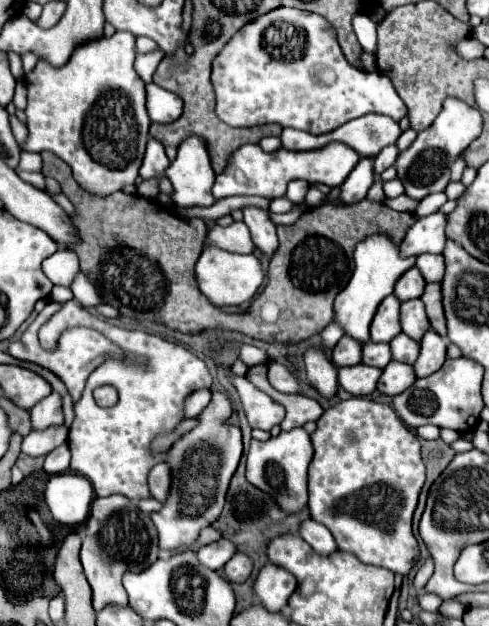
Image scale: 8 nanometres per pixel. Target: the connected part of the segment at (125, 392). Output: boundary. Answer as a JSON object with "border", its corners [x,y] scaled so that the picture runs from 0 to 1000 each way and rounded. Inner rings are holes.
{"border":[[[155,479],[131,482],[127,492],[106,505],[102,514],[94,514],[82,527],[82,546],[90,556],[110,556],[119,537],[127,534],[127,527],[147,524],[147,521],[184,521],[200,530],[209,530],[225,546],[233,546],[245,559],[254,559],[258,572],[221,572],[213,575],[180,604],[176,620],[168,636],[155,642],[151,655],[155,655],[155,668],[141,682],[139,712],[145,720],[143,748],[168,760],[176,760],[188,776],[196,792],[225,792],[225,789],[254,789],[266,799],[290,799],[290,796],[311,796],[307,783],[303,783],[303,754],[311,751],[311,744],[319,744],[323,738],[339,735],[344,722],[315,722],[311,719],[311,706],[319,696],[327,693],[348,693],[360,687],[360,681],[376,671],[376,639],[380,633],[389,633],[397,623],[409,620],[429,620],[434,617],[434,601],[425,594],[425,585],[417,581],[417,575],[409,575],[405,569],[397,569],[389,559],[380,559],[368,550],[352,550],[327,537],[315,534],[299,534],[290,527],[254,527],[241,524],[233,518],[221,518],[213,511],[204,511],[200,505],[192,505],[196,498],[164,489]],[[282,572],[294,572],[294,581],[278,581]],[[225,613],[241,623],[241,642],[225,652],[209,652],[196,645],[188,626],[200,617]]]}

